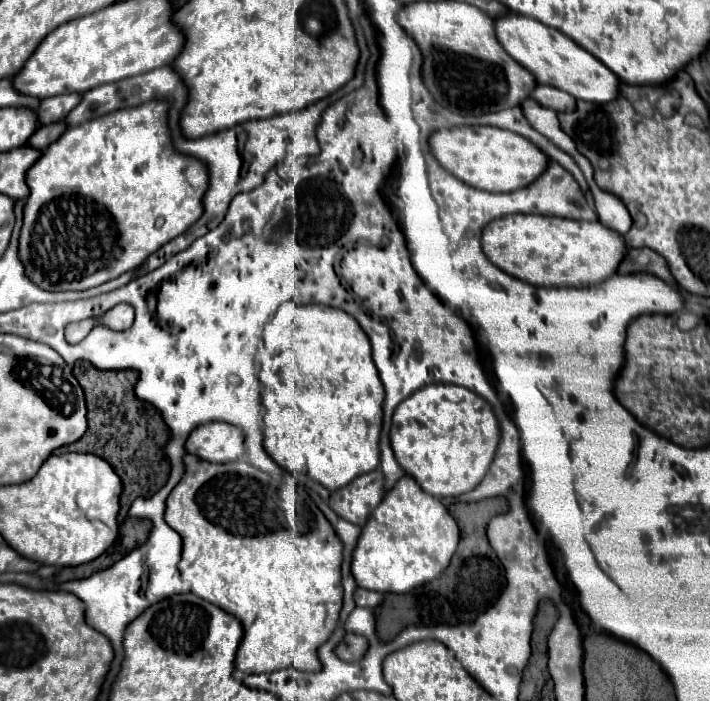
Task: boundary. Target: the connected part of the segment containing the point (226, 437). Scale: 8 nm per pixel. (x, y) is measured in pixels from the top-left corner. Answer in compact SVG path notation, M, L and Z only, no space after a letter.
M208 422L190 434L186 450L210 462L234 462L244 456L244 434L234 424Z

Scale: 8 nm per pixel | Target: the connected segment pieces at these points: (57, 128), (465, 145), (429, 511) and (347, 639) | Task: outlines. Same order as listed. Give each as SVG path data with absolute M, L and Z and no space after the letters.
M62 120L50 124L50 126L42 126L38 128L32 138L28 140L28 146L38 148L38 150L46 150L46 146L50 146L54 140L58 140L58 136L62 136L66 132L68 126L62 126Z
M458 126L430 138L436 160L462 182L486 192L512 192L532 184L548 168L548 156L524 136L492 126Z
M404 476L386 494L364 524L354 550L352 574L360 588L376 592L410 592L448 568L460 540L460 528L440 498L424 492L412 476Z
M346 634L340 646L336 648L336 654L346 662L358 662L368 652L368 640L358 634Z

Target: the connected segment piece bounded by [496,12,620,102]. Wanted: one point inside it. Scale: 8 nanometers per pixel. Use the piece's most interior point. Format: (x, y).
(555, 59)

